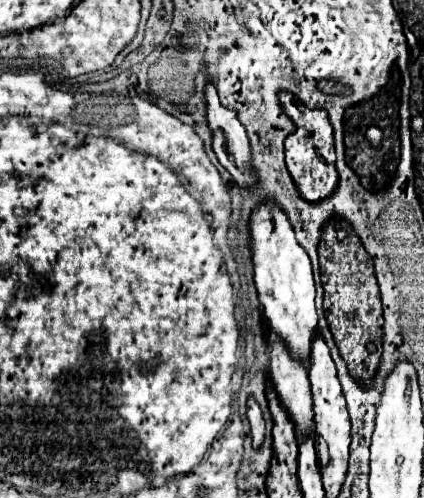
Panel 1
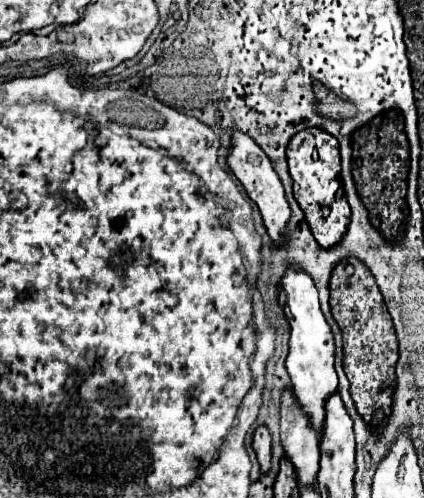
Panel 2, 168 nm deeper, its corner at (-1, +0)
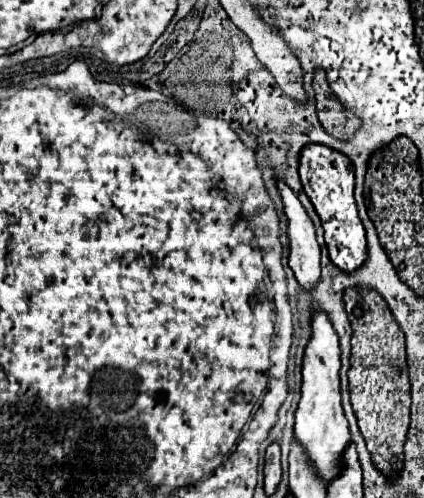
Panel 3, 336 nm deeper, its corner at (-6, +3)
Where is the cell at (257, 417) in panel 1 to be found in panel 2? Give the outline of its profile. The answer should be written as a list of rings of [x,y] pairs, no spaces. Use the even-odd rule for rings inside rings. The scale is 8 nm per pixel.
[[[258,427],[256,433],[254,433],[254,451],[256,451],[256,457],[258,457],[258,463],[260,463],[260,471],[266,473],[270,469],[270,457],[272,457],[272,447],[270,447],[272,439],[270,439],[270,433],[266,427]]]

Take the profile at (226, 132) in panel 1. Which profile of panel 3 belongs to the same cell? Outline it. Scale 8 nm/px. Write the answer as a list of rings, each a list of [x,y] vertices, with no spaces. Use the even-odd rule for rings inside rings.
[[[275,178],[277,190],[283,200],[283,212],[287,216],[287,238],[289,238],[289,268],[303,288],[311,288],[319,280],[319,244],[315,240],[315,228],[307,216],[303,204],[293,190],[279,178]]]

